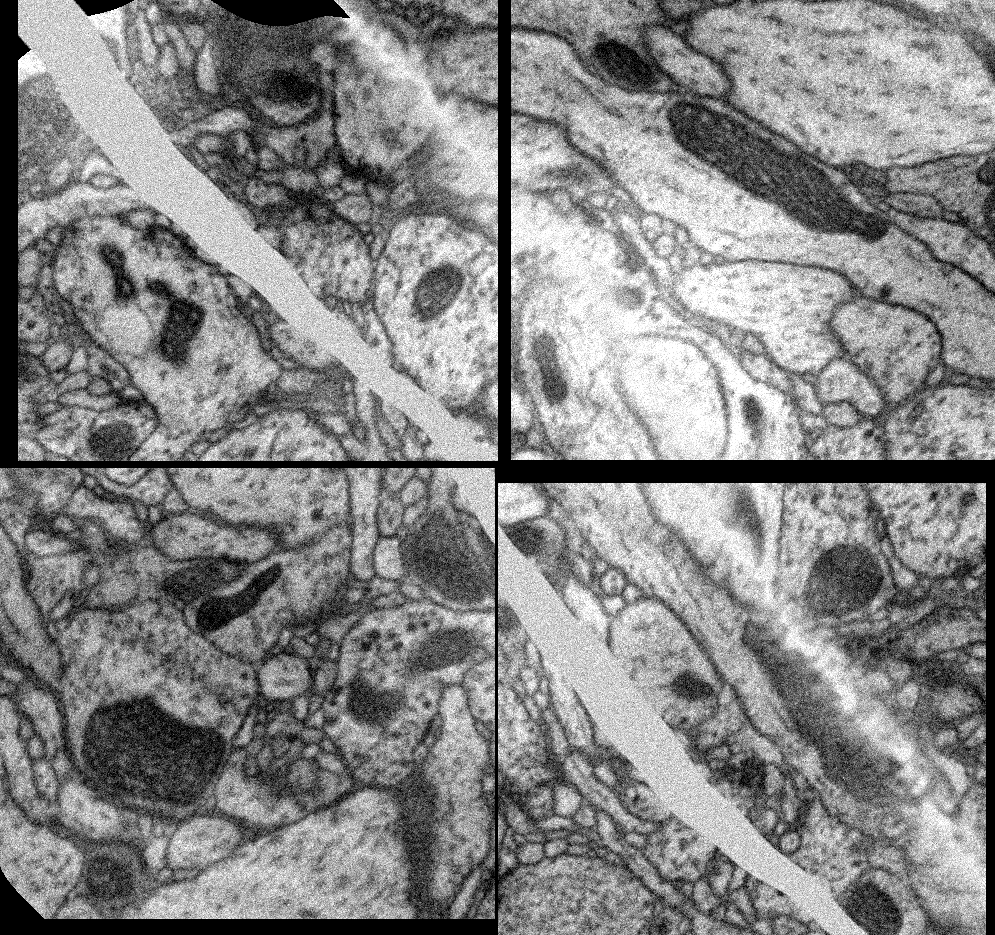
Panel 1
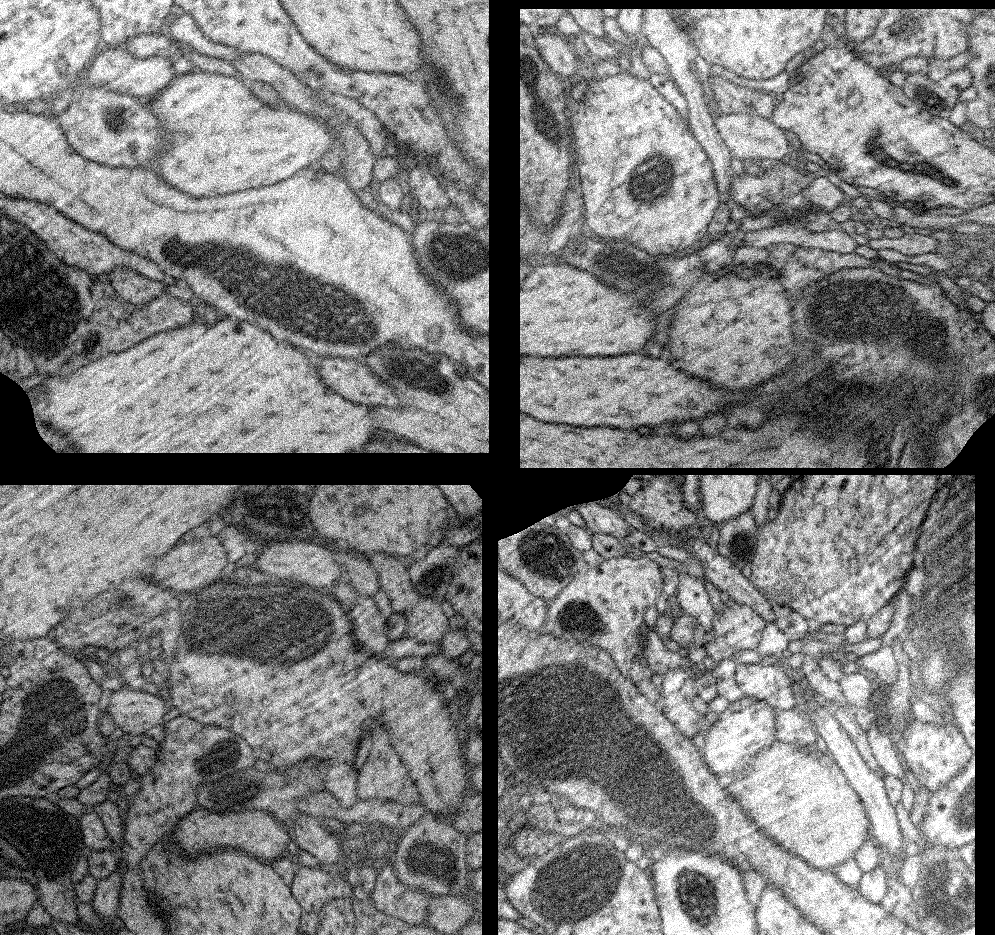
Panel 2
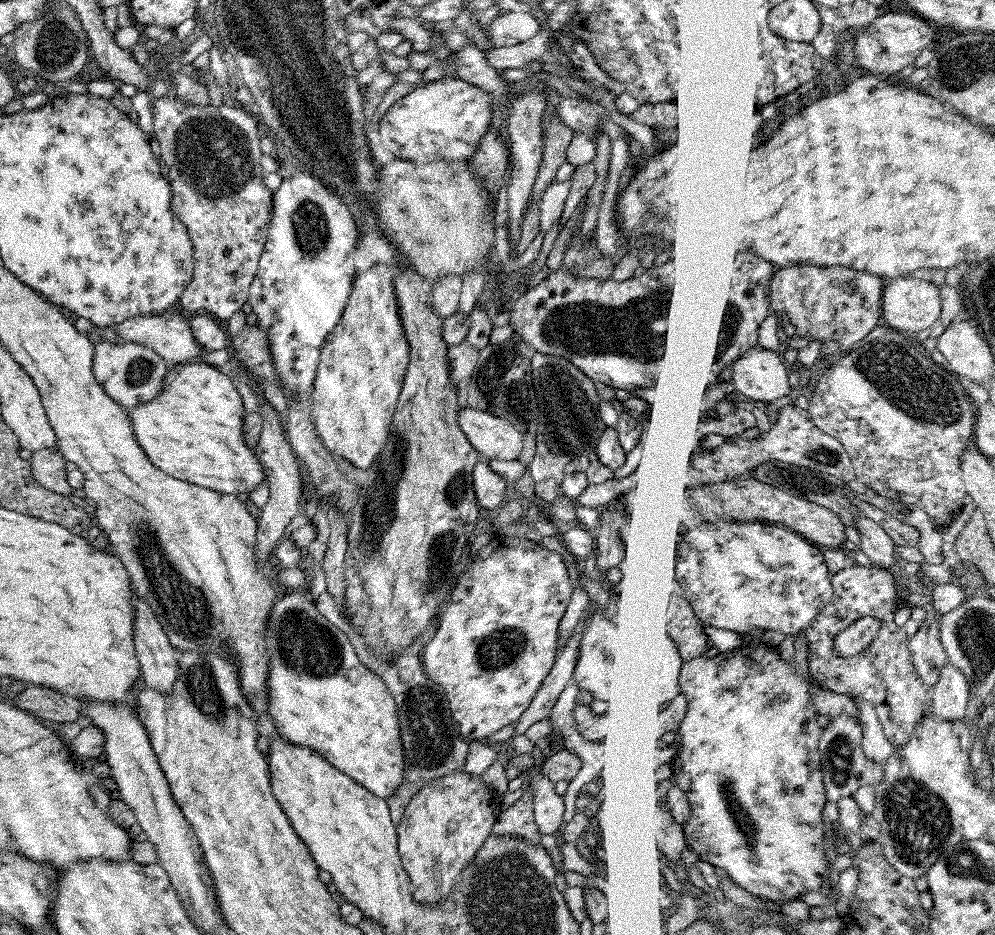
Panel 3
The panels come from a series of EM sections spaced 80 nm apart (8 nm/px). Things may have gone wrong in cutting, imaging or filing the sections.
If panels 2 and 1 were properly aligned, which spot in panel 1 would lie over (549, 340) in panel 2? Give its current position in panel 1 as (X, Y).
(522, 124)

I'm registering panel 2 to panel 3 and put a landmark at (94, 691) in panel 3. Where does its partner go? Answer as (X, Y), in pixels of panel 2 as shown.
(326, 442)

